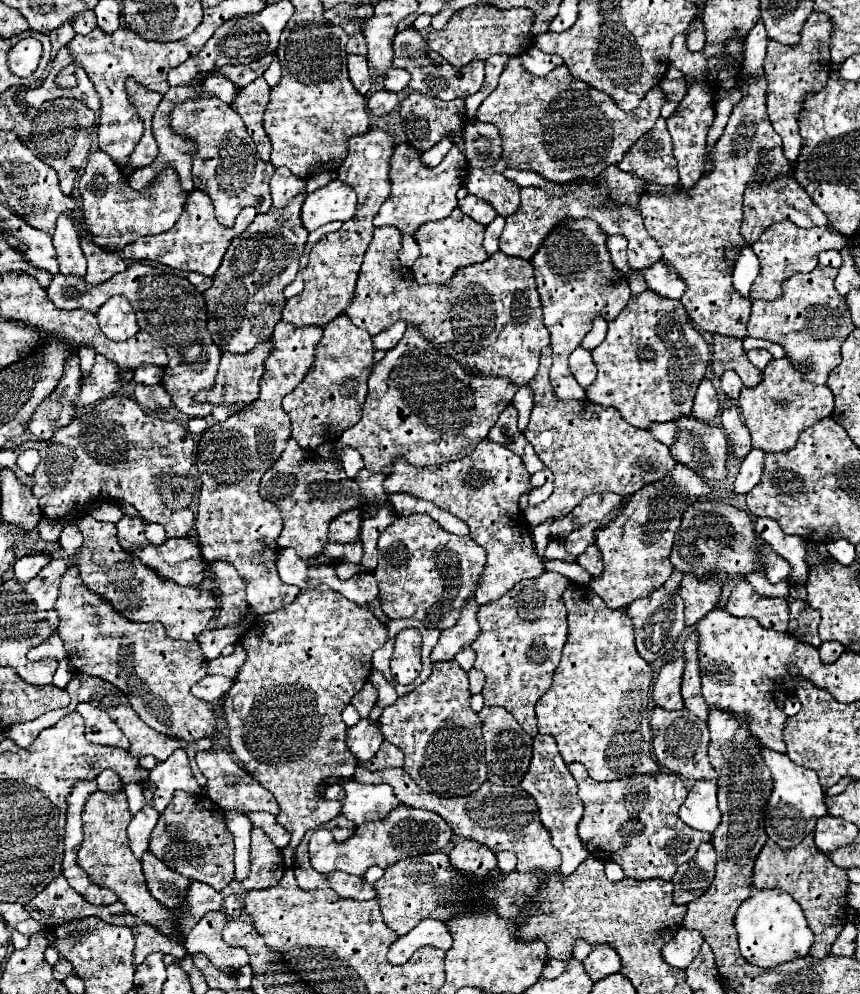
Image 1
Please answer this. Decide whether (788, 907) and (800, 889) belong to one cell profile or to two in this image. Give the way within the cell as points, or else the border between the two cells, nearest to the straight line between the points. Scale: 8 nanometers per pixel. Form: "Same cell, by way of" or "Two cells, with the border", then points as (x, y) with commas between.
Two cells, with the border (759, 891), (782, 888), (800, 904), (806, 915), (808, 926), (812, 929), (815, 936), (809, 955)

